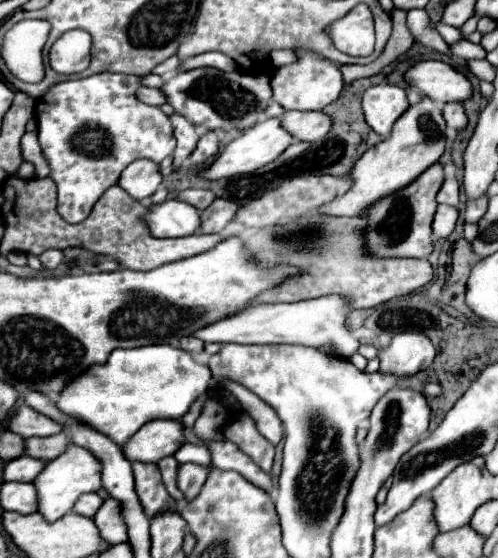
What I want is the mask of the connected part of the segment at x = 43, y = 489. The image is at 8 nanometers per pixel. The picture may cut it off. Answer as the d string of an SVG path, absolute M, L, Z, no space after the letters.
M70 444L68 450L62 456L48 462L44 472L34 480L34 486L38 490L38 502L40 502L38 512L48 522L54 522L54 520L62 518L66 512L72 510L72 506L76 504L80 494L98 492L102 488L100 462L96 462L96 458L92 458L92 454L88 454L88 450L84 450L82 446Z

